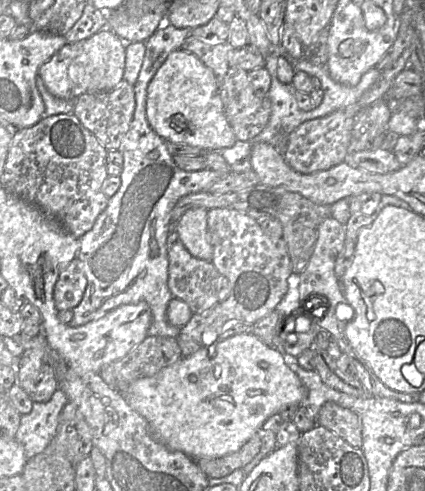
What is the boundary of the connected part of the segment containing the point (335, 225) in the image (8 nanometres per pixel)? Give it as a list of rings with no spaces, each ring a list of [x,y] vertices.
[[[329,217],[322,221],[318,228],[318,236],[314,246],[314,251],[309,259],[306,268],[299,274],[298,292],[300,308],[304,308],[305,300],[308,296],[321,296],[320,299],[327,305],[327,310],[323,315],[313,318],[320,329],[325,329],[335,338],[341,353],[349,353],[349,357],[355,358],[364,368],[368,364],[360,358],[350,346],[344,332],[345,325],[354,318],[354,310],[347,302],[341,281],[335,274],[335,262],[342,252],[345,243],[345,227],[336,219]]]

